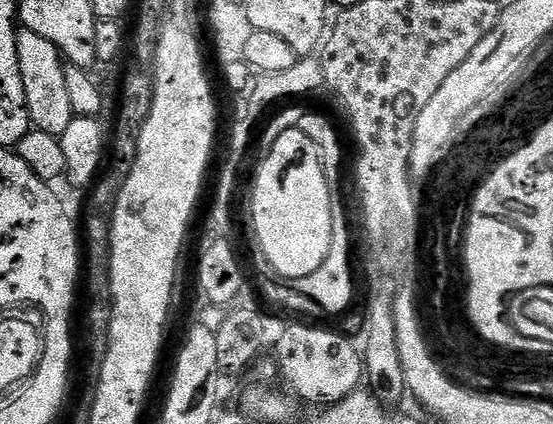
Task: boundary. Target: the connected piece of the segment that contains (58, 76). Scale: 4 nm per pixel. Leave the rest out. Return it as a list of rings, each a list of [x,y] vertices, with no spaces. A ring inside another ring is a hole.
[[[22,29],[19,30],[16,37],[16,57],[20,61],[20,81],[24,81],[24,97],[31,124],[39,131],[61,137],[64,129],[68,129],[68,125],[75,122],[76,119],[68,98],[68,84],[64,81],[67,64],[64,62],[62,54],[56,49],[56,45],[52,45],[52,41],[44,41],[44,37],[40,37],[40,33]]]

